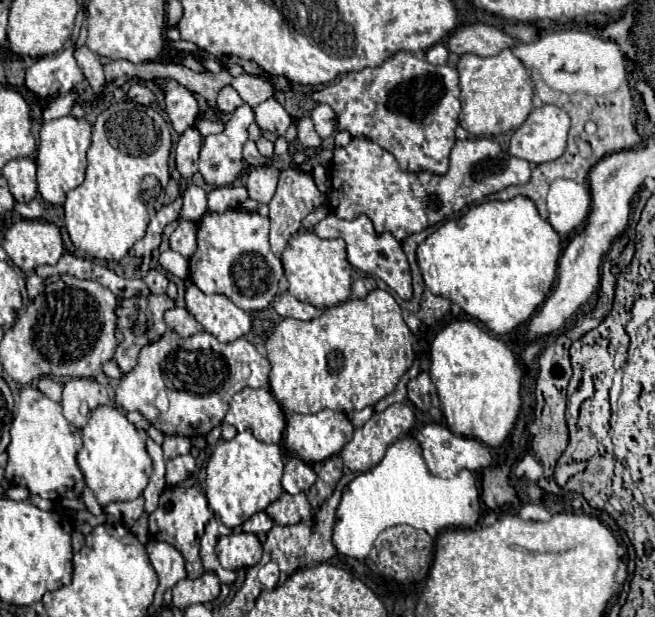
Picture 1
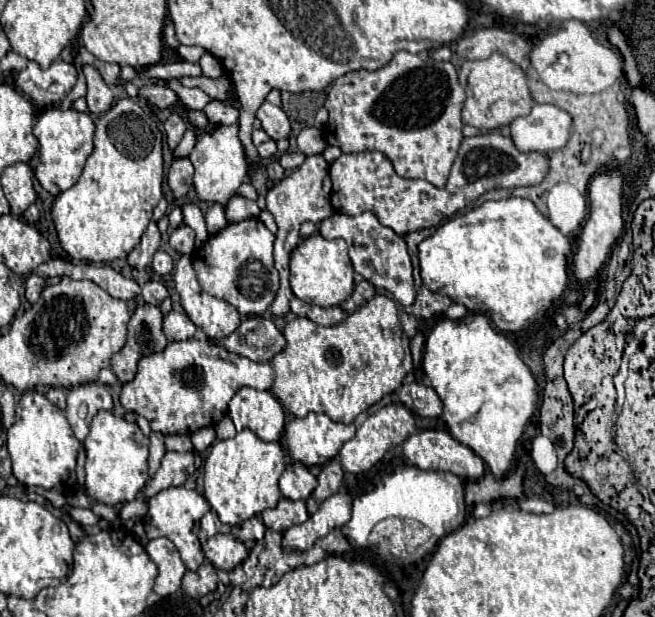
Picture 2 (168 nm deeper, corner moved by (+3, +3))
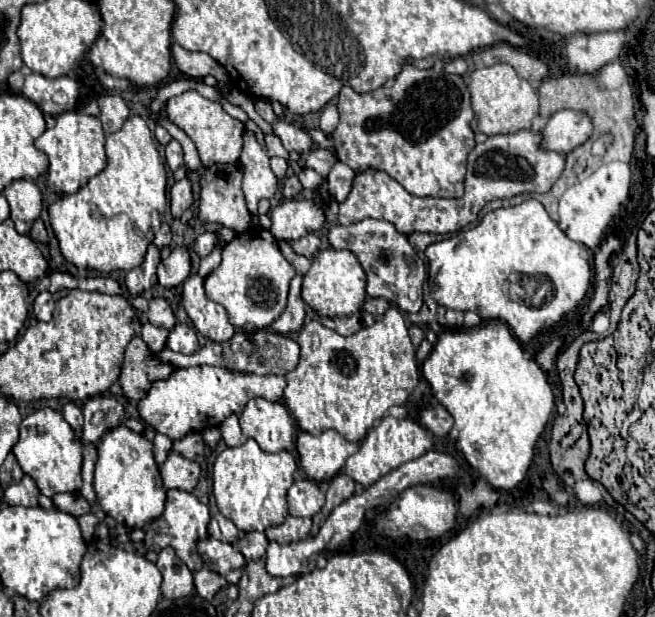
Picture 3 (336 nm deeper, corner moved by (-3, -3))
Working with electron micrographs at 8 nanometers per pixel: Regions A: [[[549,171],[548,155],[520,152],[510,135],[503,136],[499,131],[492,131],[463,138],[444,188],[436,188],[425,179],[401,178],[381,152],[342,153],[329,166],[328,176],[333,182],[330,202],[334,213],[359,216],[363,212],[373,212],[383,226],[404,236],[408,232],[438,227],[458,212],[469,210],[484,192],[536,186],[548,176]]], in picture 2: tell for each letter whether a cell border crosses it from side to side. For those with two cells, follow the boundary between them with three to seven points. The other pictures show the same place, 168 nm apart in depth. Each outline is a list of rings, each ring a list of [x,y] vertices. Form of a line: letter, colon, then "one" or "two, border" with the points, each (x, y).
A: one

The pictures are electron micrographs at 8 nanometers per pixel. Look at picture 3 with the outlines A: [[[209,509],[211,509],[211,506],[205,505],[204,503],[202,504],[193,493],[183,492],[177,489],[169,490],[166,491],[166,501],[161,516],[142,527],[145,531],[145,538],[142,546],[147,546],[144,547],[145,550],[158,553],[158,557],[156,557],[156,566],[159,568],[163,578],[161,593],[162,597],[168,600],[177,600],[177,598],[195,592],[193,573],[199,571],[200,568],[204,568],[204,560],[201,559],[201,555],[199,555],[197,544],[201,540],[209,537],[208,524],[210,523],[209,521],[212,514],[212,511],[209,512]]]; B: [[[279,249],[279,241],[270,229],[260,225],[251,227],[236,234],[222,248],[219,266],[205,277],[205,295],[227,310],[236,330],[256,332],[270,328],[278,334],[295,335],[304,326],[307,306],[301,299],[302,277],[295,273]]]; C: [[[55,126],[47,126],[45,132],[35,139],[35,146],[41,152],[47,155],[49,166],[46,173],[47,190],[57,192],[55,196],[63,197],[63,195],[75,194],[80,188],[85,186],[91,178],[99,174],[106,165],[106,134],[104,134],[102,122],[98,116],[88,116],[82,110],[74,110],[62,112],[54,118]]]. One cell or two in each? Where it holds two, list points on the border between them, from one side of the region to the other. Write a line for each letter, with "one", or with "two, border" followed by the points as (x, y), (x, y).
A: two, border (158, 553), (164, 547), (169, 546), (192, 573)
B: two, border (296, 274), (288, 285), (286, 305), (269, 327)
C: one

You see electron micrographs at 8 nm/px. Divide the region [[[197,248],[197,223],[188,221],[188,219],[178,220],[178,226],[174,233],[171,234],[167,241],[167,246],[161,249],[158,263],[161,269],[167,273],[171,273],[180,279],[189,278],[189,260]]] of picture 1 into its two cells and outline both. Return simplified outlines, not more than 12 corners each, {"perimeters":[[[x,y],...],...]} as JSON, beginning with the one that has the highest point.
{"perimeters":[[[179,218],[167,247],[190,260],[197,223]],[[167,246],[158,263],[163,271],[189,278],[189,259]]]}

